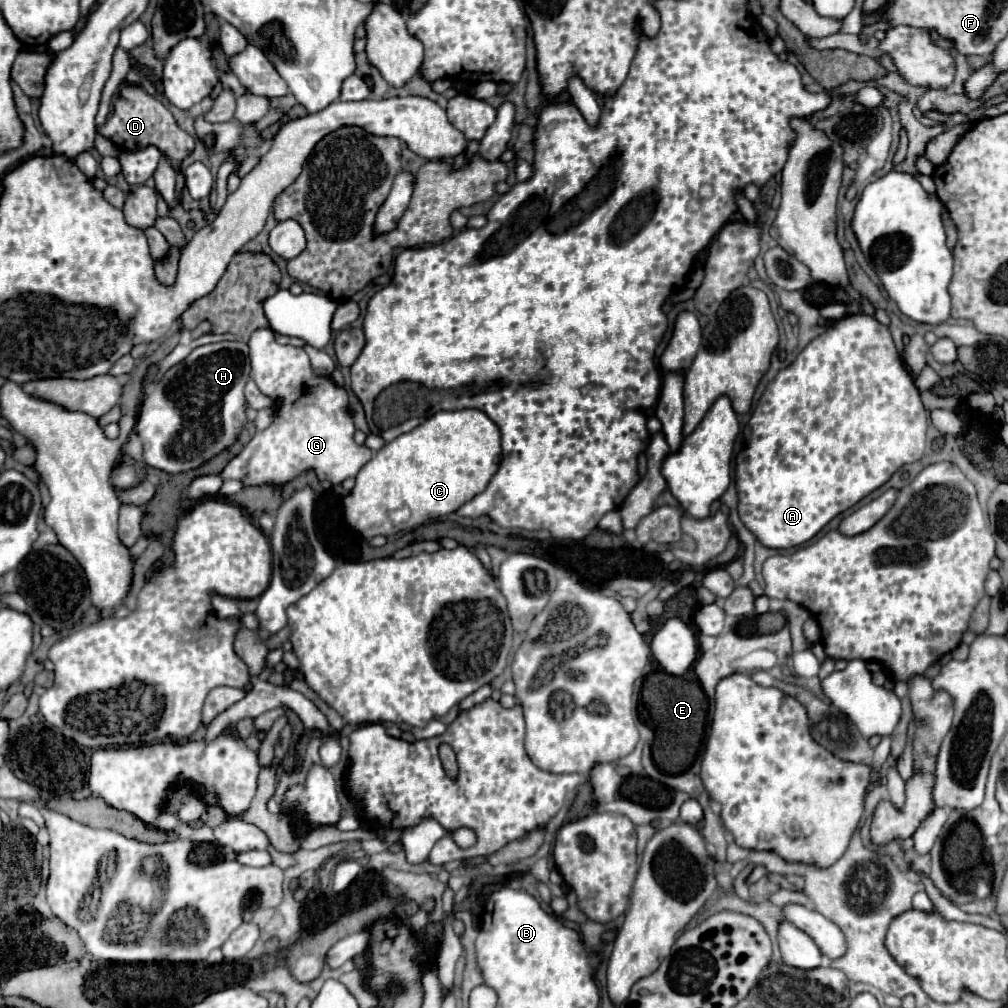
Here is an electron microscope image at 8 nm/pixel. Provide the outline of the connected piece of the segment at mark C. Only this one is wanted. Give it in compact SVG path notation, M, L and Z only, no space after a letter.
M462 408L436 412L412 432L402 434L396 440L388 442L384 448L380 448L374 458L358 472L352 494L344 498L346 522L364 538L374 538L378 534L390 536L392 532L396 532L396 526L392 526L388 512L402 506L410 506L410 528L422 526L434 518L444 518L456 512L464 502L468 502L488 486L490 478L500 466L500 456L500 430L482 410Z

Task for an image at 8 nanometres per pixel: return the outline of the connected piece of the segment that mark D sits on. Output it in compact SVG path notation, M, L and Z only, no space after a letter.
M124 82L120 86L112 118L106 118L106 122L100 126L100 134L124 150L140 150L146 146L156 146L176 162L184 160L184 156L188 156L194 150L192 136L178 128L170 110L158 98L148 94L142 86L130 82Z

